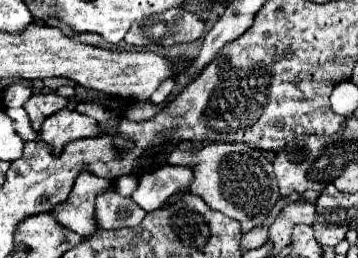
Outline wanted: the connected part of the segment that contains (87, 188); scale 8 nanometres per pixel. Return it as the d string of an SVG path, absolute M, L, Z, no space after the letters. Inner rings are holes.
M81 171L75 179L73 193L55 207L55 217L67 229L87 237L91 231L97 229L95 223L95 197L99 193L109 191L113 185L111 179L97 177L91 171Z

